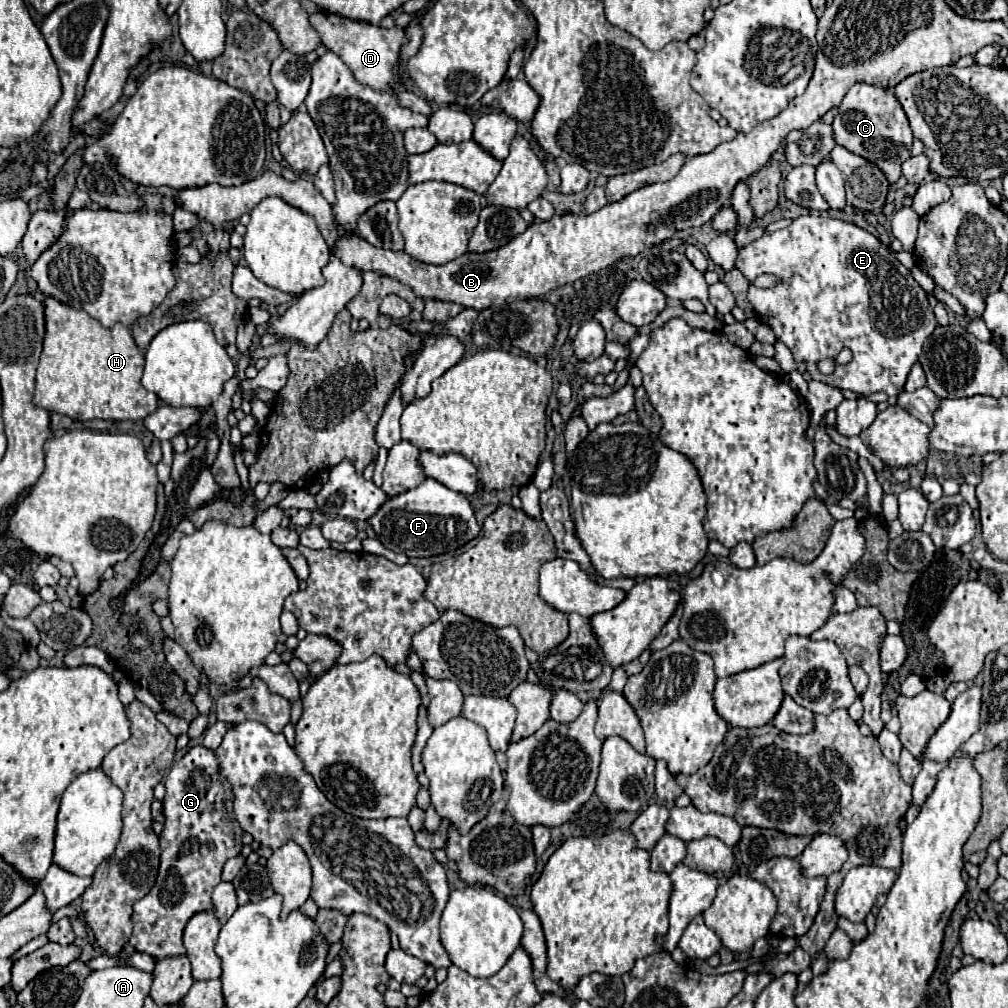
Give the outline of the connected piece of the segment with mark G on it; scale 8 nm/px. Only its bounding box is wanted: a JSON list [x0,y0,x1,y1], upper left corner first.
[130,745,242,961]

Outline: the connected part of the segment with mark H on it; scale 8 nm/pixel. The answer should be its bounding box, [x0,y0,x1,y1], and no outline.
[34,297,158,421]

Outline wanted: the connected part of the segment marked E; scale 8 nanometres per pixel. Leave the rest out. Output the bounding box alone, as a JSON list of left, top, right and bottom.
[736,215,938,397]

